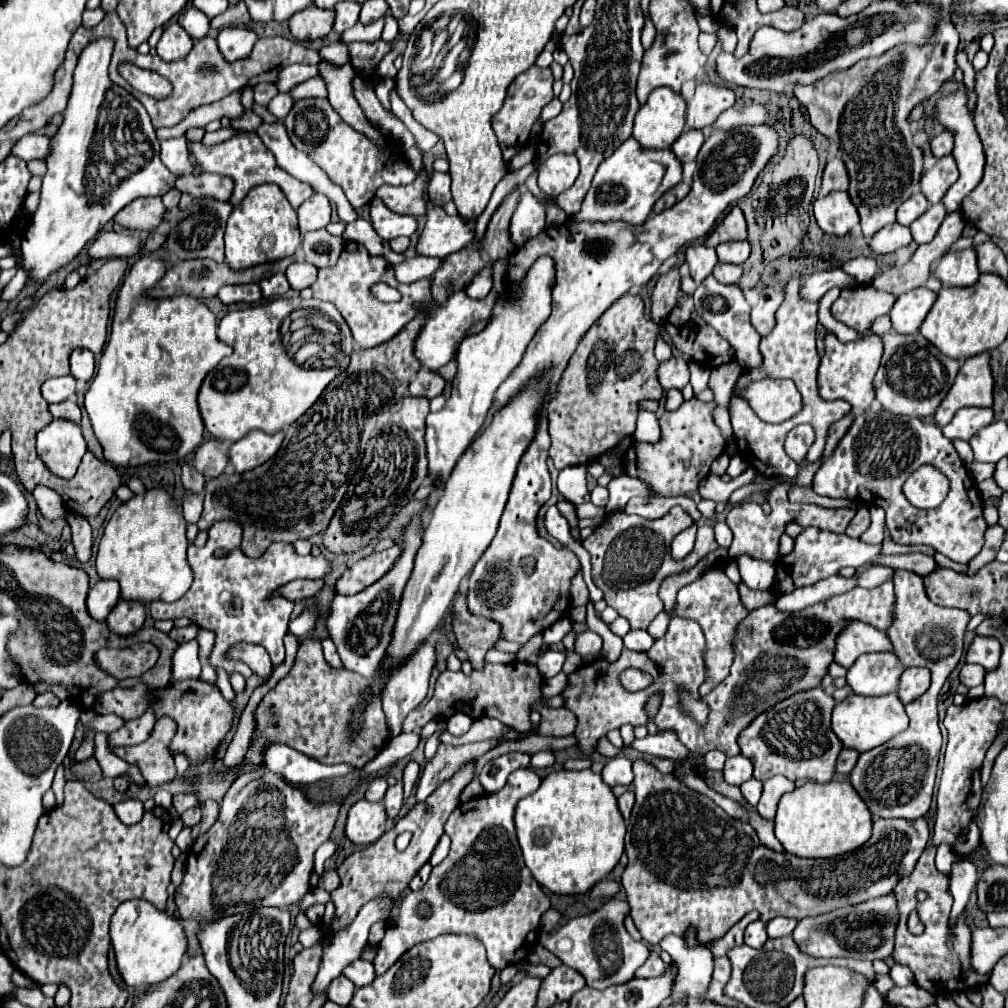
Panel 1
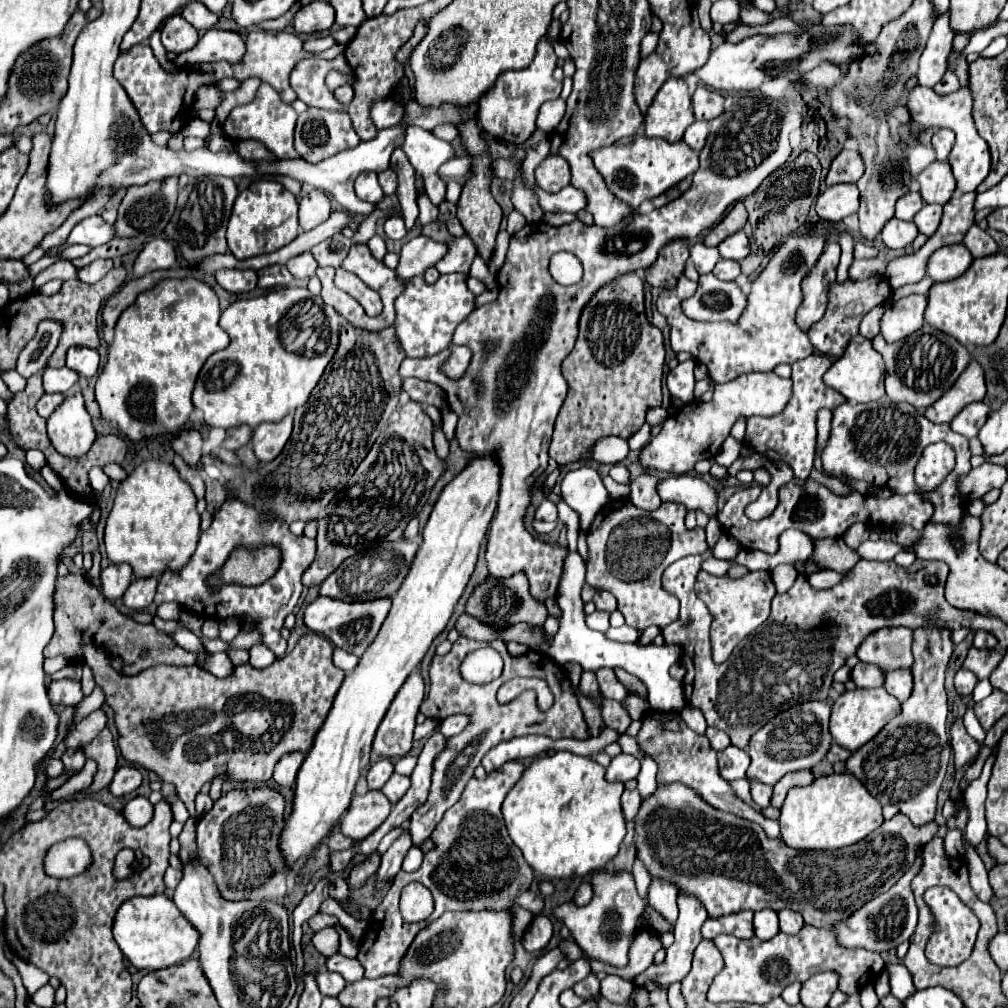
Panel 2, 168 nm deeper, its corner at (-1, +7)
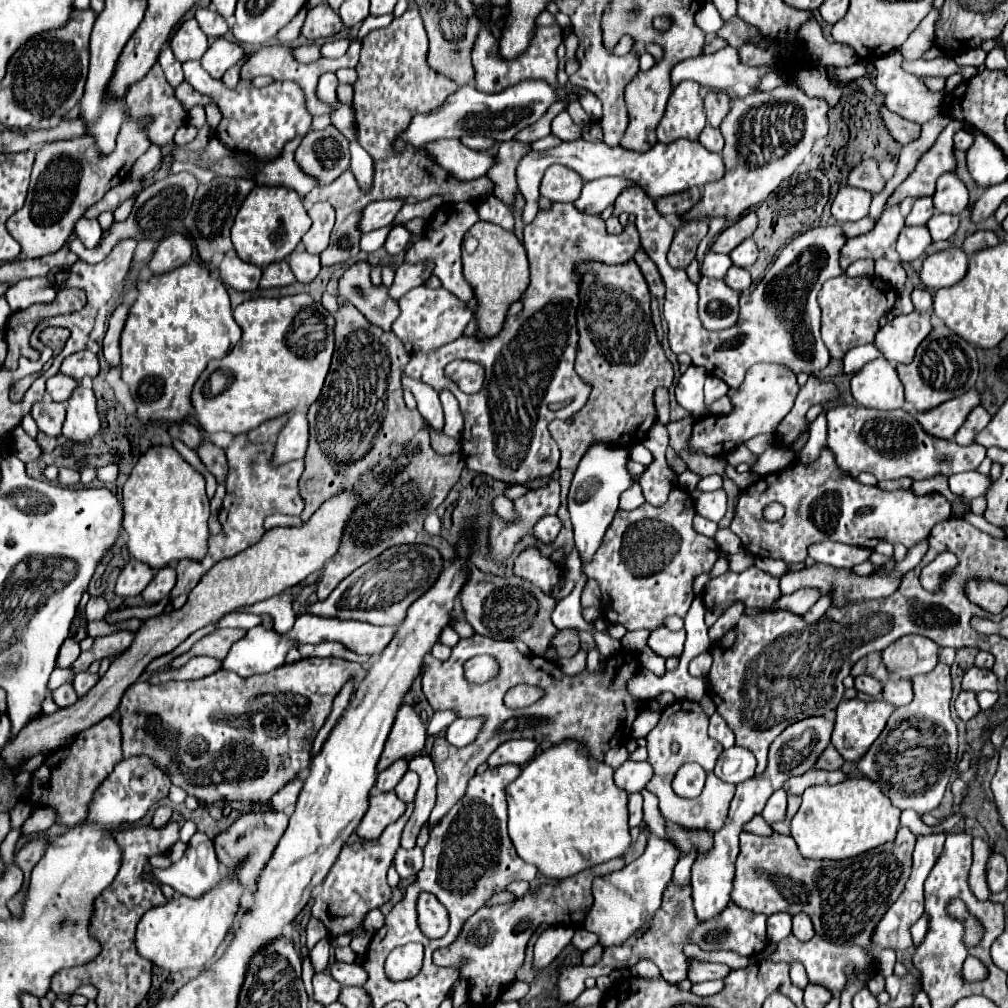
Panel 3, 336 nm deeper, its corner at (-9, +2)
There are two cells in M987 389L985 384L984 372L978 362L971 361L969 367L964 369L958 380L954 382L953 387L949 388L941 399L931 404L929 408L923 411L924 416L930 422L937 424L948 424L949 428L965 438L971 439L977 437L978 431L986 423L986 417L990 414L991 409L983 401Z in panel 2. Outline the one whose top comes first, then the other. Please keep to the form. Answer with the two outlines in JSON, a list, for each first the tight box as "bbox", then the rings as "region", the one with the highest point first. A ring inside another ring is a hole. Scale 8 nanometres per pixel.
[{"bbox":[923,360,986,425],"region":[[[972,360],[969,367],[966,367],[958,380],[954,382],[953,387],[949,388],[941,399],[931,404],[929,408],[925,408],[923,414],[930,422],[949,425],[964,407],[983,401],[986,392],[982,367]]]},{"bbox":[949,401,991,438],"region":[[[984,401],[974,402],[964,407],[950,422],[949,428],[965,438],[977,437],[978,431],[986,423],[986,417],[991,409]]]}]

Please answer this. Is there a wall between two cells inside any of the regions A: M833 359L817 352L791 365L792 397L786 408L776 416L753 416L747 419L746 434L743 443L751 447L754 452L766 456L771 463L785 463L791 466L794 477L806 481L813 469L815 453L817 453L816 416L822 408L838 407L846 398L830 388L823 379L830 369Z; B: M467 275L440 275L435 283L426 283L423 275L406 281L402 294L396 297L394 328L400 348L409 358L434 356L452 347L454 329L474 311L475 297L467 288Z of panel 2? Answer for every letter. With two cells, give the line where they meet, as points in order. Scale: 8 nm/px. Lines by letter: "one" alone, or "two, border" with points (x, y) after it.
A: one
B: one

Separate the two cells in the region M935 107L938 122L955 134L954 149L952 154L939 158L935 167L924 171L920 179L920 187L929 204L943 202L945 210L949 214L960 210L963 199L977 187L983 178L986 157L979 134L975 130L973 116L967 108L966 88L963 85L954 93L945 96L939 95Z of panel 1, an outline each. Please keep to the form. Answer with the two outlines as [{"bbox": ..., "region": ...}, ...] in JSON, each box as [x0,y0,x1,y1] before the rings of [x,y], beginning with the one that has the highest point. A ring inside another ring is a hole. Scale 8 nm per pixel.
[{"bbox":[936,85,986,214],"region":[[[961,85],[957,91],[950,93],[949,95],[939,95],[936,102],[936,119],[946,129],[955,134],[954,149],[952,151],[953,158],[956,159],[957,168],[959,170],[959,177],[943,196],[942,202],[947,210],[947,214],[953,213],[953,211],[960,210],[961,202],[981,181],[983,178],[984,166],[986,163],[986,157],[984,154],[984,147],[981,144],[979,134],[975,130],[975,124],[972,114],[969,113],[967,108],[967,94],[966,88]]]},{"bbox":[920,155,959,204],"region":[[[953,155],[939,158],[938,163],[932,169],[924,171],[920,179],[921,189],[929,204],[942,202],[947,190],[959,177],[956,159]]]}]

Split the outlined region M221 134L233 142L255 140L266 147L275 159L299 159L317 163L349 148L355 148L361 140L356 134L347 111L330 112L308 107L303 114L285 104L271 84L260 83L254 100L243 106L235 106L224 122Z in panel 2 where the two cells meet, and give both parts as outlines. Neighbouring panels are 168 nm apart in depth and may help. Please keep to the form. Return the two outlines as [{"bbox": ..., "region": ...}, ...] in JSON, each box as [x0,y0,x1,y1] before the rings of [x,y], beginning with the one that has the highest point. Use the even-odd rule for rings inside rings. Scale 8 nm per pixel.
[{"bbox":[221,83,299,159],"region":[[[260,83],[254,100],[243,106],[235,106],[224,122],[221,122],[221,134],[233,142],[255,140],[266,147],[275,159],[299,159],[294,149],[294,133],[298,113],[293,106],[285,104],[271,84]]]},{"bbox":[294,107,361,163],"region":[[[308,107],[298,115],[294,133],[294,149],[306,162],[317,163],[349,148],[355,148],[361,140],[356,134],[347,111],[330,112],[321,108]]]}]

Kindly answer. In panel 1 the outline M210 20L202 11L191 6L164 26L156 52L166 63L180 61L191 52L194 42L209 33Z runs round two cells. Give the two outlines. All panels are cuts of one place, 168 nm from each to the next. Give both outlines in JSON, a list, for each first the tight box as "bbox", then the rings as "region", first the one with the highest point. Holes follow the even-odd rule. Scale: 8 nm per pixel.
[{"bbox":[175,6,210,41],"region":[[[194,6],[184,8],[175,20],[194,41],[205,37],[210,31],[210,20]]]},{"bbox":[156,19,195,63],"region":[[[175,19],[164,26],[162,34],[156,45],[156,55],[161,60],[166,63],[172,63],[180,61],[180,59],[186,58],[189,55],[195,41]]]}]

